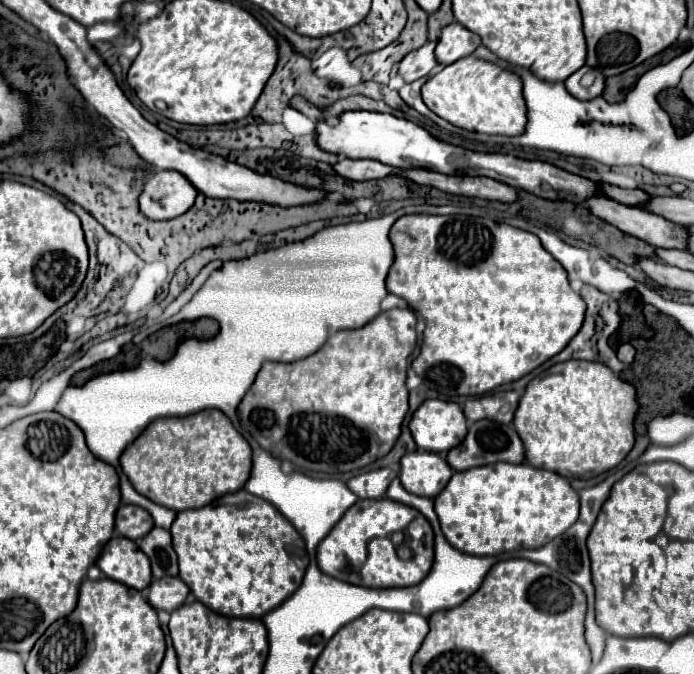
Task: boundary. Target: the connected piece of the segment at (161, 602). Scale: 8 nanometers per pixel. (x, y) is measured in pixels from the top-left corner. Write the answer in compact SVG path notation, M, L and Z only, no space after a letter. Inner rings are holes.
M180 577L156 579L148 587L148 603L156 611L160 611L160 609L174 611L182 603L186 603L188 597L190 597L190 589L186 587L186 583L182 583Z

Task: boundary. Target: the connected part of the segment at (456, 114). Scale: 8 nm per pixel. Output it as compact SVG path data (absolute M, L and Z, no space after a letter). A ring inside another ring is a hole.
M472 55L462 57L460 61L454 61L442 71L430 75L422 85L422 99L438 117L466 131L486 135L520 135L526 127L526 105L520 77Z

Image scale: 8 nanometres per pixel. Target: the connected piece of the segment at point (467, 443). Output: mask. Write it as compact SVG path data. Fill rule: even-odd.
M476 421L468 427L468 435L464 437L464 441L450 449L446 455L446 461L450 463L452 471L466 471L472 467L480 467L480 465L490 465L490 463L498 463L498 461L508 461L508 463L522 463L524 461L524 445L516 433L516 429L512 425L498 425L494 421Z

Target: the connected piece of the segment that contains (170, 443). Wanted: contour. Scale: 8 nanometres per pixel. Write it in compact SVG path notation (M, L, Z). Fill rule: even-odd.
M218 409L188 417L160 417L152 421L120 455L120 465L132 487L150 501L174 509L196 509L242 489L250 475L252 451L248 441Z

